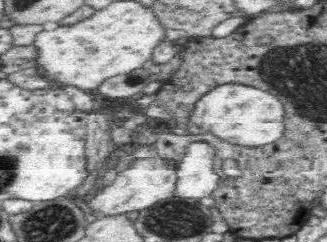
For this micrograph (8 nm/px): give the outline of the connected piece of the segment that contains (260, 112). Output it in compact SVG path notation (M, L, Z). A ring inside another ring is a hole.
M224 84L208 91L197 102L195 112L190 116L190 122L210 132L210 136L218 136L220 141L228 141L238 146L252 146L260 148L274 144L283 138L286 132L285 118L287 109L278 98L270 96L264 90L240 86L238 84Z

